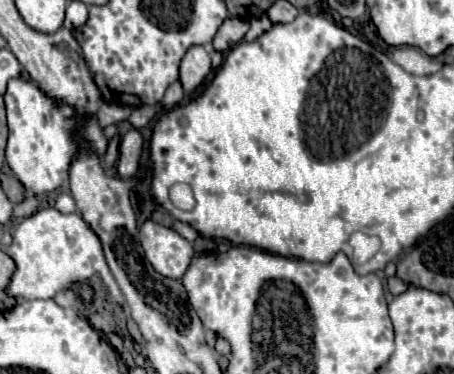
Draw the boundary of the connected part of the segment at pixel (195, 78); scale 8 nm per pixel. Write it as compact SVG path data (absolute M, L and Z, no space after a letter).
M194 45L188 49L180 63L180 83L186 93L192 93L210 73L210 55L204 47Z

